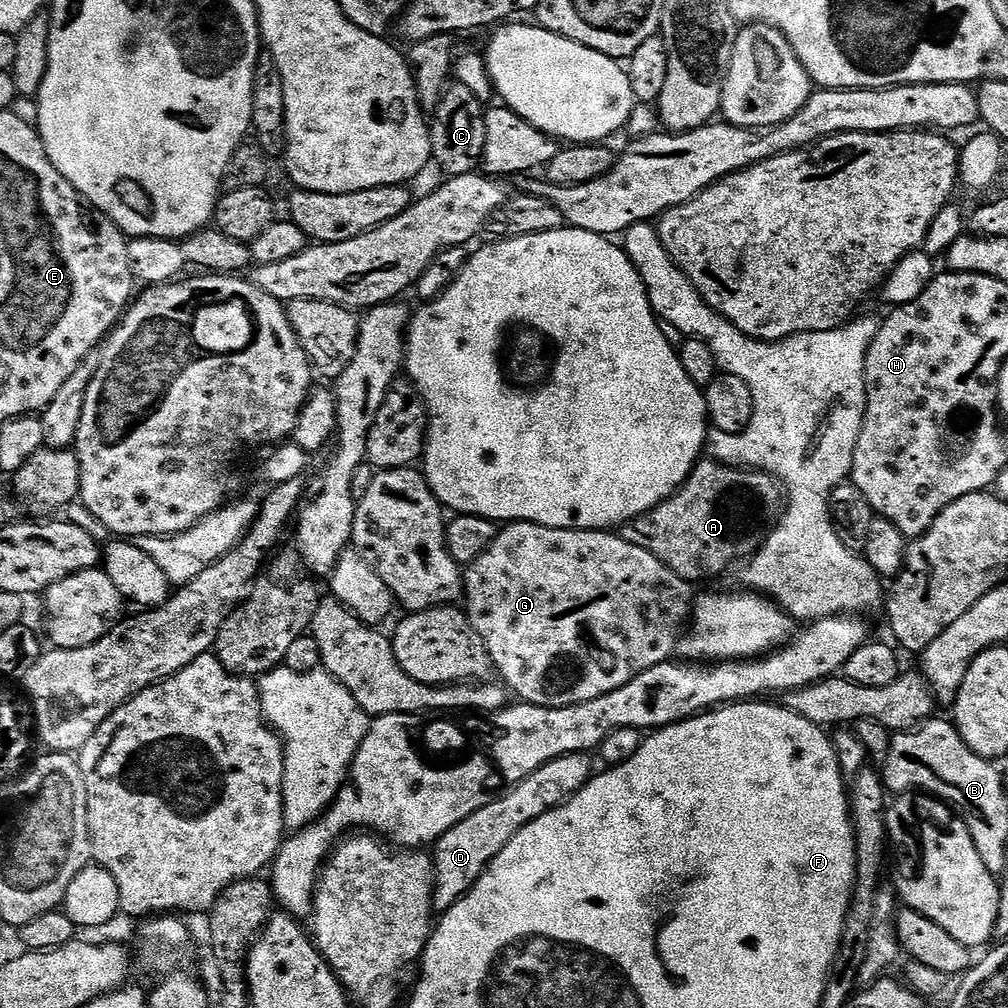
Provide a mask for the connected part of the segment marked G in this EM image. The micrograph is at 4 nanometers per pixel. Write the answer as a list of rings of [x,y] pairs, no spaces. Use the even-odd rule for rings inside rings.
[[[513,523],[501,531],[487,552],[483,552],[473,564],[467,565],[464,572],[463,599],[468,599],[466,620],[471,631],[484,644],[492,667],[505,680],[503,683],[509,689],[517,692],[519,699],[526,704],[533,704],[539,708],[569,708],[585,704],[591,700],[602,698],[622,686],[626,686],[635,676],[640,676],[646,670],[665,663],[671,652],[675,653],[678,641],[682,636],[682,629],[689,615],[689,605],[684,605],[684,592],[681,581],[664,565],[650,550],[642,550],[642,546],[634,546],[634,542],[626,542],[623,535],[612,530],[597,530],[595,532],[581,532],[571,528],[544,528],[541,524]]]

